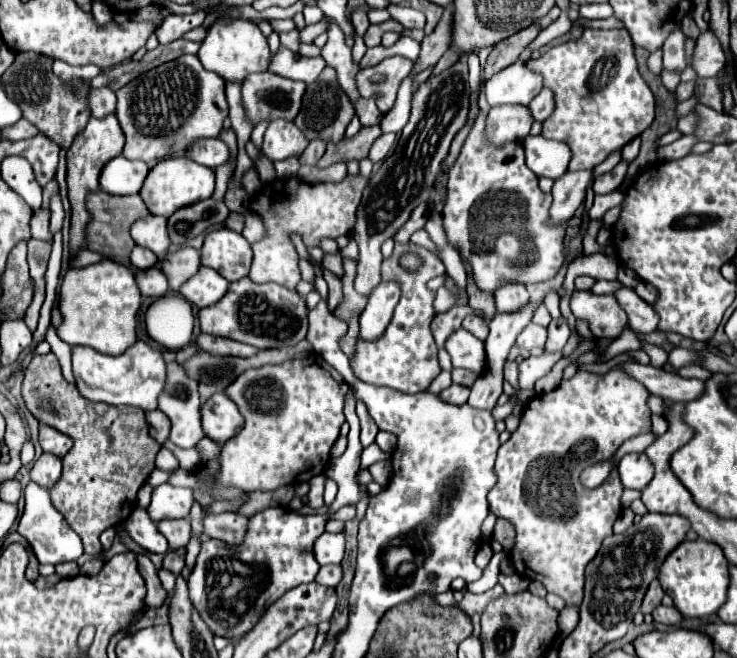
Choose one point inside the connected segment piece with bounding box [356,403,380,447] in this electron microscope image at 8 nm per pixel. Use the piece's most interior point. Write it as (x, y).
(369, 429)

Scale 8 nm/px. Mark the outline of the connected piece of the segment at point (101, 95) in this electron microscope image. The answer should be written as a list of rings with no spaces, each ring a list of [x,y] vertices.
[[[102,87],[102,89],[90,89],[90,111],[92,111],[92,117],[96,119],[104,119],[106,115],[114,113],[116,111],[116,95],[112,89],[108,87]]]

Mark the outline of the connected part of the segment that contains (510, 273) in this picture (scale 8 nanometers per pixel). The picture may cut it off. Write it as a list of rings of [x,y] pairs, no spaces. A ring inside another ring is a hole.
[[[478,113],[466,143],[462,145],[462,151],[456,159],[456,163],[450,167],[450,179],[448,179],[448,199],[442,211],[444,219],[444,233],[448,235],[448,243],[456,247],[462,263],[470,265],[472,277],[476,287],[480,291],[496,293],[496,287],[502,287],[504,283],[540,283],[552,279],[558,269],[564,263],[564,237],[566,229],[572,225],[578,225],[580,219],[572,217],[568,223],[556,223],[550,225],[548,209],[552,205],[552,195],[544,193],[538,187],[538,177],[528,169],[524,161],[524,145],[522,141],[506,143],[504,147],[492,147],[488,139],[484,139],[484,123],[486,115]],[[526,241],[530,241],[534,247],[530,251],[526,249]]]

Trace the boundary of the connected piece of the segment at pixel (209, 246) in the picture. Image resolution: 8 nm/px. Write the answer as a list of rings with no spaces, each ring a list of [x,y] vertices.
[[[216,229],[204,237],[200,263],[218,271],[226,281],[238,281],[248,275],[252,261],[250,243],[236,231]]]

